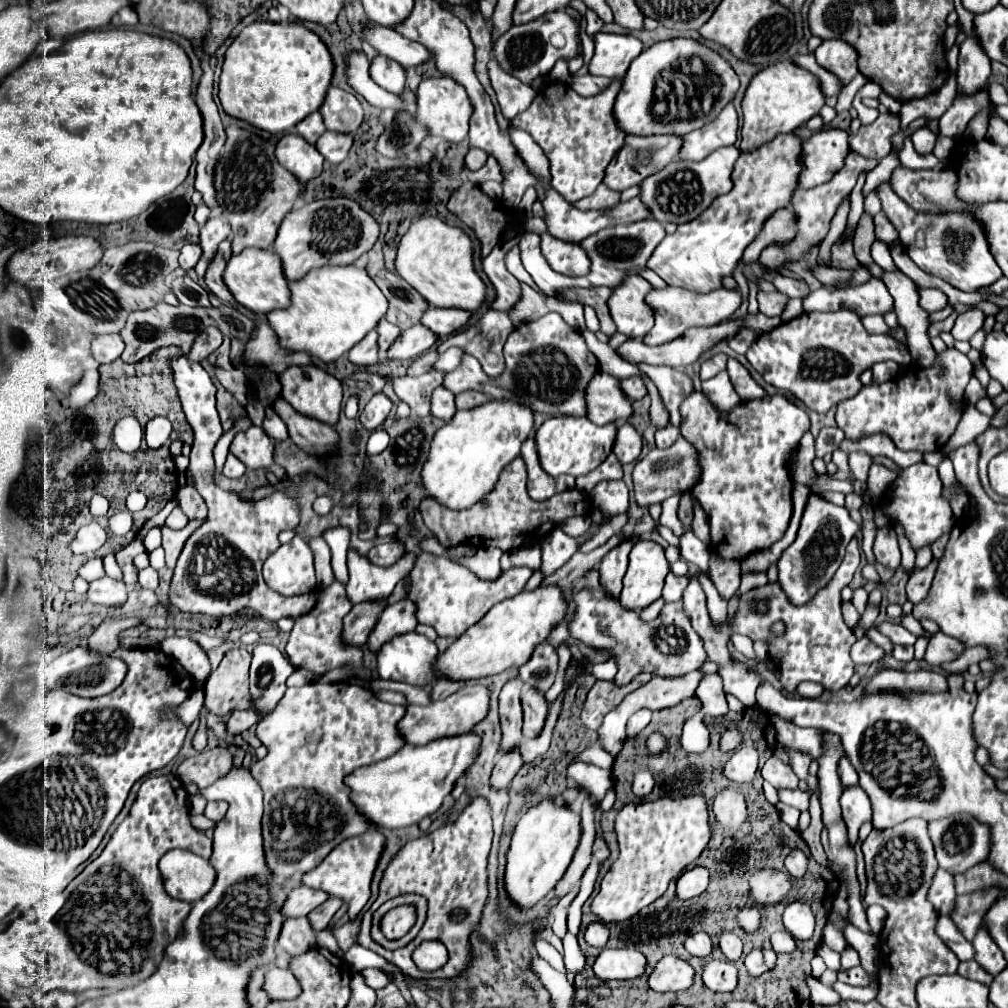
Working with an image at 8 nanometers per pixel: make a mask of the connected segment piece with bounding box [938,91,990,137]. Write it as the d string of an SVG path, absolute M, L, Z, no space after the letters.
M982 91L978 99L954 99L954 105L938 119L938 137L954 137L962 135L966 129L966 123L976 115L982 107L986 107L988 93Z

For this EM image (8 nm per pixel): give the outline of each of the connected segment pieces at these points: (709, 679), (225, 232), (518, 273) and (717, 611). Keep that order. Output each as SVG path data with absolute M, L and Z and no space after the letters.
M718 673L704 675L694 693L702 701L704 717L724 717L728 713L728 703L722 689L722 677Z
M210 217L206 221L206 225L200 231L200 247L202 247L204 257L206 257L208 263L216 257L218 245L224 239L228 239L228 235L230 235L230 225L224 223L220 217Z
M514 247L514 249L506 255L506 267L508 267L508 271L510 271L518 281L524 281L524 283L528 283L530 287L534 287L534 283L530 283L530 275L526 275L526 269L524 269L522 263L520 263L520 251L518 251L518 247Z
M696 573L700 583L702 583L702 589L706 593L707 609L712 619L713 624L719 627L727 618L727 605L728 602L722 599L714 586L714 583L710 583L710 577L706 573Z

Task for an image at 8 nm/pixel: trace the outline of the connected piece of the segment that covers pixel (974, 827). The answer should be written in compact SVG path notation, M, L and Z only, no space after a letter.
M954 813L942 819L928 821L928 835L934 845L938 865L952 875L962 873L980 861L986 861L990 855L990 827L966 813Z

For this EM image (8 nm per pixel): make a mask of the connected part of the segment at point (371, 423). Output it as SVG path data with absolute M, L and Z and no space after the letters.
M376 393L370 403L364 407L364 411L360 413L360 423L364 429L378 429L384 419L392 413L394 403L384 395L384 393Z

